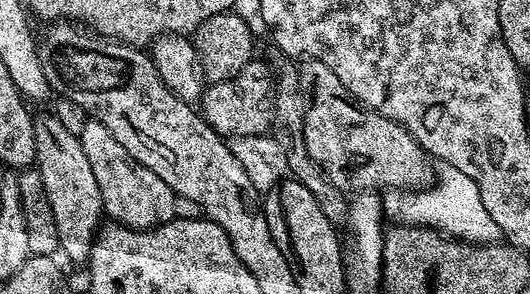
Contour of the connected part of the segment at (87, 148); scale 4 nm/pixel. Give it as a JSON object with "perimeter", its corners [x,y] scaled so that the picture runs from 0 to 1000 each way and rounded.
{"perimeter":[[[164,408],[151,459],[158,527],[166,537],[168,568],[187,626],[192,707],[202,745],[243,782],[291,782],[332,735],[332,663],[294,585],[258,551],[249,527],[196,435],[175,408]]]}

